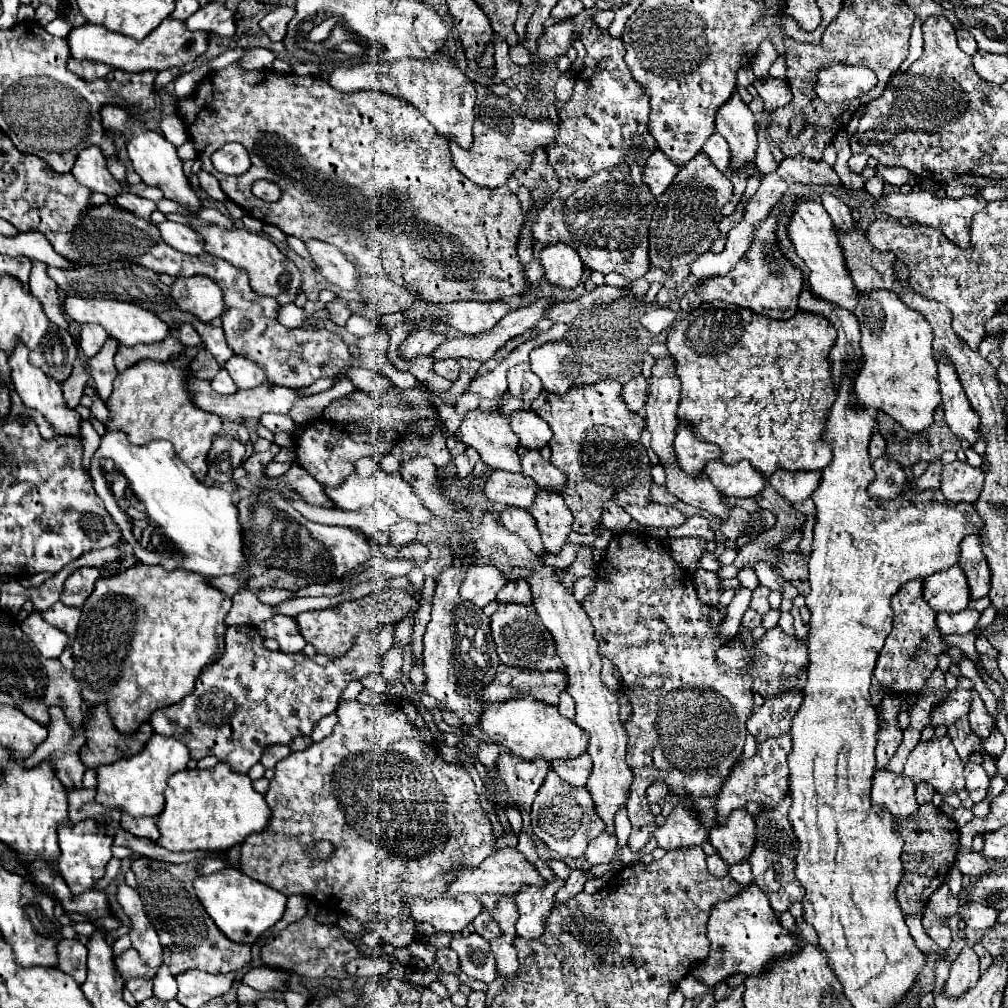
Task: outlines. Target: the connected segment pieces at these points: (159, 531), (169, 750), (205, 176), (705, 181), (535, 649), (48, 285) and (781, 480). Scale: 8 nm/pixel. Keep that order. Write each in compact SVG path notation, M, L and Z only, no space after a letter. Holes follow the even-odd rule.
M107 432L107 434L101 438L99 450L93 454L93 460L91 460L91 480L93 480L93 488L95 488L97 496L99 496L99 498L103 500L103 504L105 504L105 510L107 510L109 516L117 522L117 526L121 528L123 538L131 544L133 554L135 554L143 564L157 564L157 566L161 566L161 568L165 568L165 570L177 570L177 568L181 568L181 570L189 570L189 572L195 572L195 574L201 574L201 576L209 576L209 578L221 576L221 574L229 574L229 576L235 576L235 578L241 578L241 580L243 580L243 578L249 578L247 564L245 564L245 554L243 554L243 528L241 528L241 524L239 524L239 518L237 518L239 510L237 510L237 506L233 504L231 494L227 494L225 490L219 490L219 488L207 488L207 486L203 486L201 482L197 482L197 480L193 478L191 470L177 458L177 454L175 454L175 450L173 450L173 446L171 446L169 442L165 442L165 440L153 440L153 442L147 444L147 446L133 446L133 444L129 444L129 440L125 438L125 434L121 434L121 432ZM119 474L121 474L123 480L125 480L125 488L123 488L123 494L121 494L121 496L117 496L117 476L119 476Z
M153 734L153 738L147 742L143 752L139 752L133 758L123 758L115 764L99 766L97 768L97 802L107 810L119 810L127 812L133 818L141 816L159 816L165 806L165 784L167 778L187 770L189 762L189 750L183 742L177 738L161 738L161 734Z
M201 170L199 174L197 174L197 178L199 178L199 186L213 198L213 200L219 200L219 202L223 202L227 196L223 194L223 190L221 190L221 186L219 186L219 182L217 182L217 178L215 176L211 176L209 172L205 172L205 170Z
M705 154L687 162L677 176L673 178L671 186L661 194L657 200L657 208L653 212L653 220L649 226L649 258L651 266L669 270L673 268L673 280L683 282L689 274L689 266L701 254L705 254L713 240L719 238L719 222L721 222L721 208L731 200L733 184L727 174L719 172Z
M499 604L491 616L491 636L497 646L497 656L505 666L529 668L529 670L561 670L561 660L555 654L553 638L549 630L537 618L531 604Z
M32 260L32 269L29 279L31 293L41 302L45 316L59 328L69 328L65 316L63 316L62 305L57 293L58 286L47 276L46 264Z
M777 470L771 474L769 484L789 502L797 504L809 498L821 480L821 472L787 472L787 470Z

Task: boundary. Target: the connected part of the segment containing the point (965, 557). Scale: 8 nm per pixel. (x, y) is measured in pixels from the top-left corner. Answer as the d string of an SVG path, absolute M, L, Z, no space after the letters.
M971 534L961 540L959 566L967 576L971 600L987 596L989 586L991 586L991 572L985 562L985 556L981 554L981 538L979 536Z

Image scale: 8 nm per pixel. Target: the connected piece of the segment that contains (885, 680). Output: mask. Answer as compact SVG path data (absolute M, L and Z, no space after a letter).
M911 580L903 584L897 594L893 594L893 630L885 640L873 672L877 680L895 694L919 692L937 668L937 658L947 650L943 634L935 624L935 612L929 610L929 604L921 598L921 582L923 580Z

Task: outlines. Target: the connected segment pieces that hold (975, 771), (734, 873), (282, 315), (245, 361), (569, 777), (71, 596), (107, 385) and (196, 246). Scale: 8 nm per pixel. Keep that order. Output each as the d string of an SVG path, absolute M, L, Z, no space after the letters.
M967 762L965 766L965 790L969 792L969 798L973 800L973 804L979 804L981 800L985 800L987 790L989 790L989 778L983 770L981 764L975 762Z
M745 860L743 864L737 864L737 866L729 866L729 876L735 878L741 886L749 886L753 884L753 874L751 874L751 866L749 862Z
M285 304L285 306L281 306L277 318L287 328L301 328L303 322L305 322L305 318L307 318L307 314L305 314L303 308L299 308L295 304Z
M233 356L225 368L229 370L233 382L237 384L237 388L241 390L249 390L249 388L257 388L265 382L265 372L255 364L251 362L249 358L243 358L243 356Z
M581 754L575 760L553 760L551 766L571 786L585 786L587 778L591 774L593 762L591 762L589 754Z
M77 568L63 584L63 592L61 592L61 602L65 602L67 606L83 606L83 602L89 598L89 594L93 592L93 586L97 582L99 574L97 568Z
M109 338L101 352L97 352L93 358L87 360L89 368L91 368L91 376L95 380L95 388L97 388L97 394L101 396L101 400L107 402L107 398L111 396L111 384L117 376L117 370L115 370L115 364L113 364L113 356L117 352L117 346L119 342L115 338Z
M165 220L165 222L157 224L157 228L161 232L163 242L169 244L173 250L185 252L185 254L201 254L203 252L203 238L191 226Z

